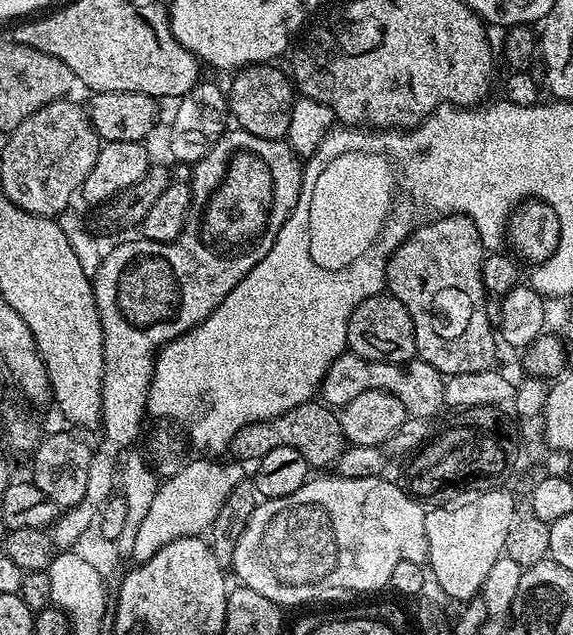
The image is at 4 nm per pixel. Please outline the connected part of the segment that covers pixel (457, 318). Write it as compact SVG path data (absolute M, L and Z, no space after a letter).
M447 214L444 218L436 218L432 222L426 222L419 226L413 234L405 238L396 248L396 252L390 257L390 263L386 265L386 290L404 308L408 308L408 316L412 316L414 325L414 335L416 336L416 348L418 349L417 357L424 359L432 368L436 368L444 376L451 376L458 373L484 372L495 365L495 354L499 343L496 341L495 327L491 326L488 315L485 311L487 302L486 285L482 282L482 262L484 259L484 247L480 240L480 232L476 232L476 224L465 214Z

